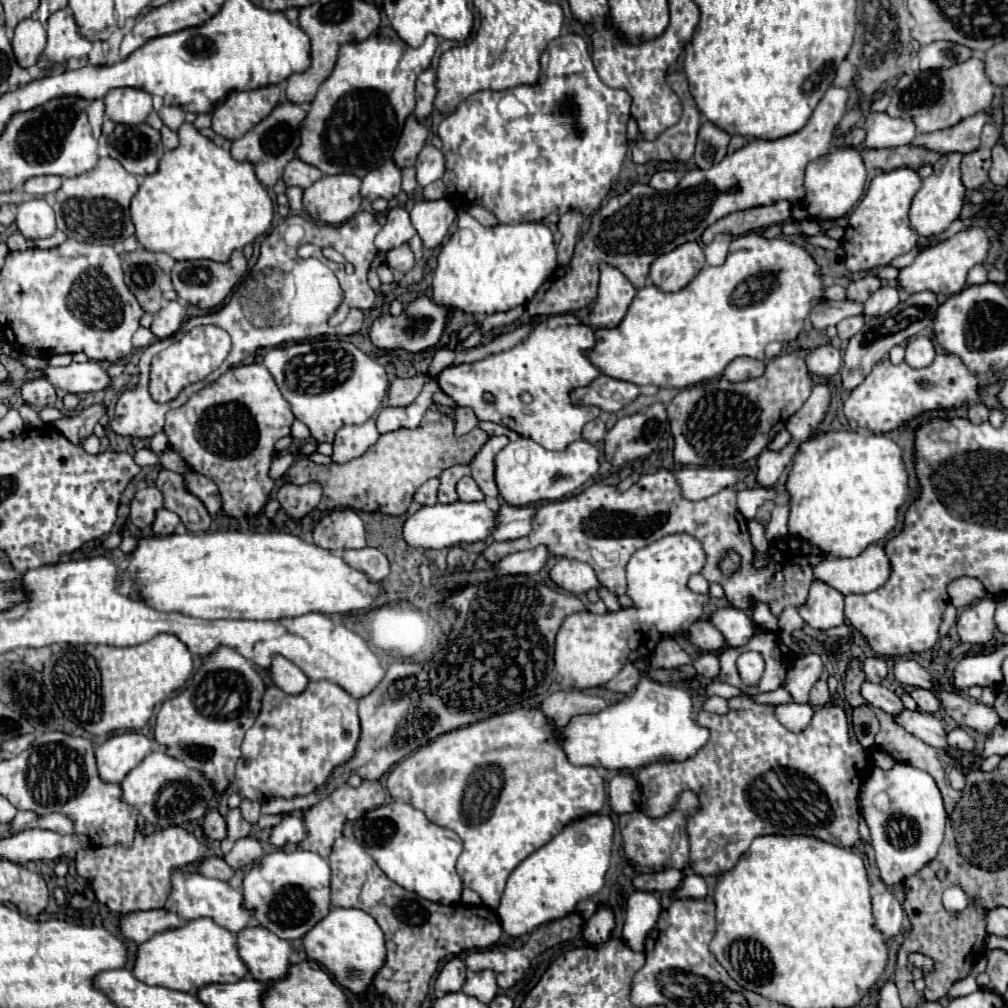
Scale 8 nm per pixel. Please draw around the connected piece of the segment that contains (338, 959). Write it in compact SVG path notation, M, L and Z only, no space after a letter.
M331 908L331 912L305 934L303 946L311 960L329 970L335 980L353 994L363 994L367 990L373 974L385 960L385 940L381 928L367 912L355 908Z

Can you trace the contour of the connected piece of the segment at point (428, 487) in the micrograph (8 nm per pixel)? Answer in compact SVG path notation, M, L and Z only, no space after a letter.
M431 478L427 480L417 492L415 492L415 502L417 504L437 504L437 488L439 488L439 480L437 478Z

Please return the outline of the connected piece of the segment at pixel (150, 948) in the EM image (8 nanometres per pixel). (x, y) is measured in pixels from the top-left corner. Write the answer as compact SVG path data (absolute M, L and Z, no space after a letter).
M197 918L177 930L155 934L151 940L143 942L137 950L133 974L145 984L191 994L193 990L209 984L239 982L249 974L249 968L239 956L237 936L233 932L219 926L211 918Z

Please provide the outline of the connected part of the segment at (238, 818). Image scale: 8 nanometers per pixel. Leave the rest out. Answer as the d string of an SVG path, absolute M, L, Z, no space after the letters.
M239 808L229 810L229 814L227 814L225 820L227 820L227 838L221 840L221 850L223 850L223 854L227 854L239 838L251 836L251 830L253 830L251 824L241 816L241 810L239 810Z

